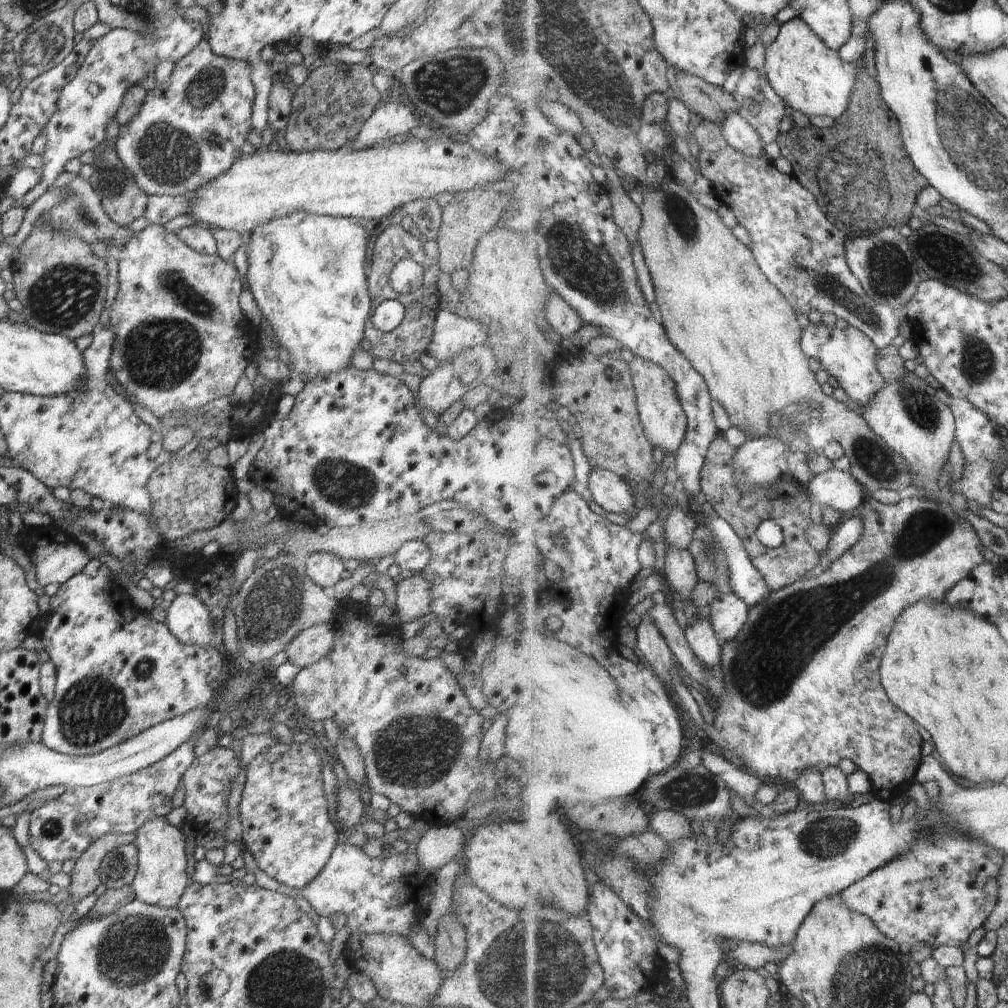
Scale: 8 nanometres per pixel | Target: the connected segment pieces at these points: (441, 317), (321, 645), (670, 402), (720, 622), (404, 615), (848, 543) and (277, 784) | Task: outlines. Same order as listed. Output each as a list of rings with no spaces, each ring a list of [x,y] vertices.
[[[439,309],[436,314],[433,337],[427,347],[427,354],[438,362],[453,360],[463,351],[476,344],[483,344],[488,338],[486,326],[472,319],[458,316],[452,310]]]
[[[332,623],[318,624],[303,630],[287,645],[288,662],[301,669],[318,662],[334,644],[334,627]]]
[[[635,356],[631,364],[631,372],[635,378],[639,396],[639,410],[648,438],[658,448],[664,448],[668,454],[675,454],[682,446],[689,429],[688,414],[678,394],[678,384],[668,370],[660,364]]]
[[[732,591],[721,592],[713,602],[710,618],[714,624],[720,639],[732,642],[738,634],[744,632],[744,626],[748,626],[751,607],[739,594]]]
[[[414,573],[404,580],[396,582],[396,612],[401,623],[421,621],[430,612],[430,584],[424,580],[424,574]]]
[[[860,516],[851,517],[845,520],[839,528],[835,529],[835,535],[824,552],[824,565],[832,568],[838,560],[845,555],[857,542],[862,540],[866,526],[864,519]]]
[[[278,743],[274,746],[265,747],[265,749],[256,755],[256,758],[248,763],[246,768],[246,782],[242,793],[242,799],[239,804],[239,820],[243,826],[242,841],[247,851],[254,856],[254,860],[257,861],[257,866],[260,872],[265,872],[270,878],[278,880],[280,884],[286,884],[290,888],[298,888],[300,891],[308,882],[312,882],[316,878],[317,874],[324,868],[324,865],[328,862],[332,851],[338,846],[338,843],[344,840],[344,836],[341,831],[338,830],[338,826],[331,820],[328,814],[328,802],[326,802],[326,796],[324,796],[324,782],[322,778],[322,764],[324,764],[324,750],[316,750],[314,746],[308,746],[308,744],[284,744]]]

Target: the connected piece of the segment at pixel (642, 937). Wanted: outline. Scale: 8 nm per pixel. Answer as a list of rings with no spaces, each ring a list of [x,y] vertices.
[[[593,884],[591,894],[589,918],[595,926],[596,944],[606,971],[605,986],[611,992],[611,997],[618,1000],[638,996],[646,986],[652,988],[652,960],[658,966],[658,944],[662,940],[661,934],[656,925],[646,926],[633,908],[606,884]]]

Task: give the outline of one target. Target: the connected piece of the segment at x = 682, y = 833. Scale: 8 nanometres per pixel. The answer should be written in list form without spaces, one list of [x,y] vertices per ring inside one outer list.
[[[657,808],[650,809],[650,813],[652,828],[669,843],[676,844],[690,838],[692,824],[684,814],[672,809],[659,811]]]

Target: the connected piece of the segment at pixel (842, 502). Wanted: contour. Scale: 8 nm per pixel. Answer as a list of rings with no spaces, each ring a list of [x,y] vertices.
[[[836,467],[815,475],[808,486],[818,503],[840,512],[856,510],[868,497],[865,487],[852,472],[840,471]]]

